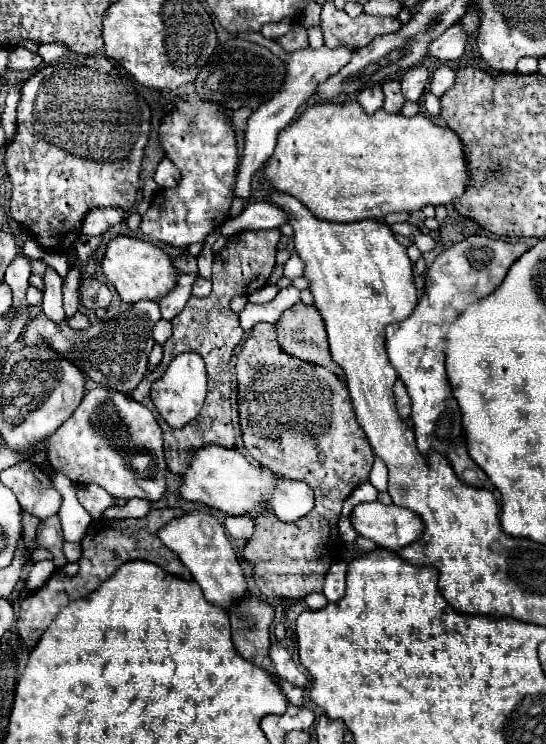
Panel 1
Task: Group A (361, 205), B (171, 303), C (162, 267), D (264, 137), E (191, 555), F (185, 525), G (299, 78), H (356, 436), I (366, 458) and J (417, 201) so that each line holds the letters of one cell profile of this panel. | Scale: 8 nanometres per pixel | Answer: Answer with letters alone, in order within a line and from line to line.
A J
B
C
D G
E F
H I

